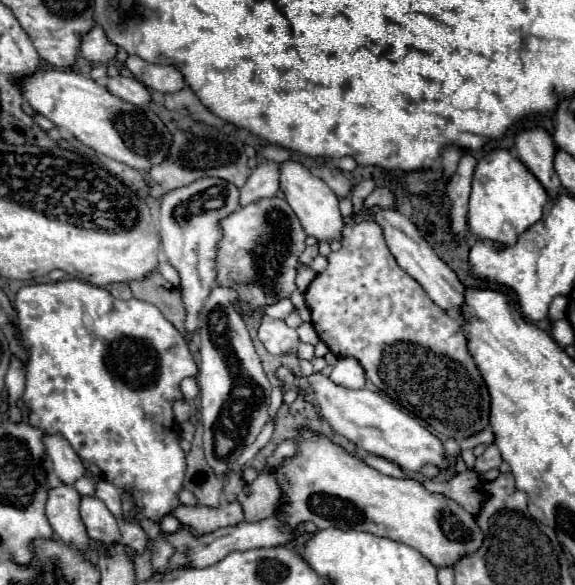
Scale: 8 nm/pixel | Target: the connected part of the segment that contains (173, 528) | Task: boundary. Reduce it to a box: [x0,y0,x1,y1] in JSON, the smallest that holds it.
[160,515,199,535]

